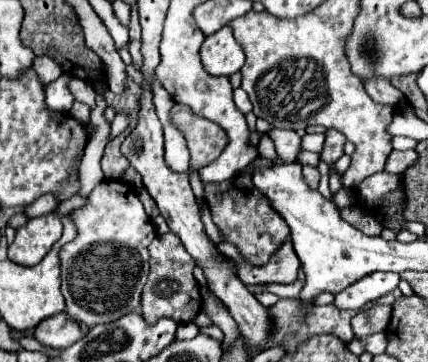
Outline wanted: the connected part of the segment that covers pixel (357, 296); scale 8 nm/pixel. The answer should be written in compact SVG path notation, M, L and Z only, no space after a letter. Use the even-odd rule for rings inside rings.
M371 273L371 277L363 277L363 281L351 285L343 293L335 295L337 309L355 309L359 311L365 303L379 299L381 295L393 291L399 285L397 273Z

